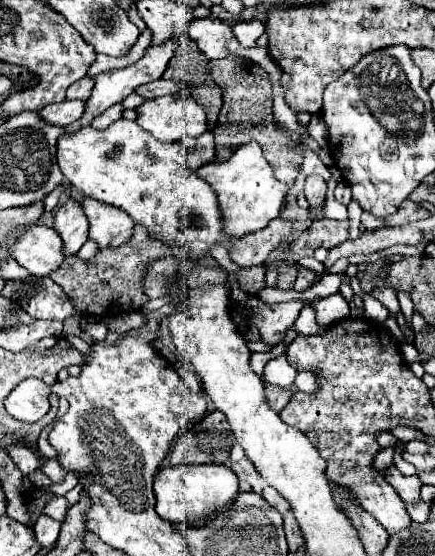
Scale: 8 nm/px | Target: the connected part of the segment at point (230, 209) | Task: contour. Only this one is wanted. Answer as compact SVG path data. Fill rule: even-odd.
M255 141L241 145L227 161L213 161L203 165L197 173L215 189L223 213L225 231L235 237L243 237L267 227L267 223L279 217L283 207L287 205L287 191L291 187L275 179L273 167L267 163L259 143Z

